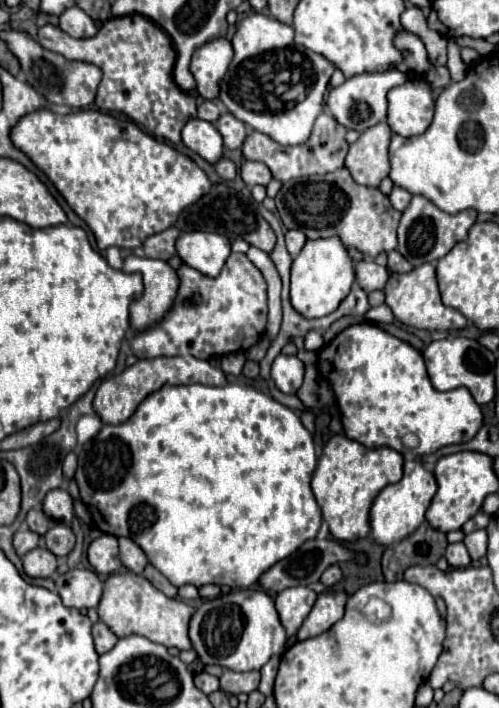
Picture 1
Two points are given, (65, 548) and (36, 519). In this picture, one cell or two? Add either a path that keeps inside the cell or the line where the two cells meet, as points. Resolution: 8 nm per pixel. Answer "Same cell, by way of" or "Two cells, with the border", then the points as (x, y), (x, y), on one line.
Two cells, with the border (42, 540), (45, 536), (45, 533), (47, 533), (47, 531), (51, 528), (52, 522)

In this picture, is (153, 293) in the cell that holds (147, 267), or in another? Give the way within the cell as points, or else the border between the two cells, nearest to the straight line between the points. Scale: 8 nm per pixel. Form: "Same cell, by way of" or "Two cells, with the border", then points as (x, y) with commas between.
Same cell, by way of (147, 280)

